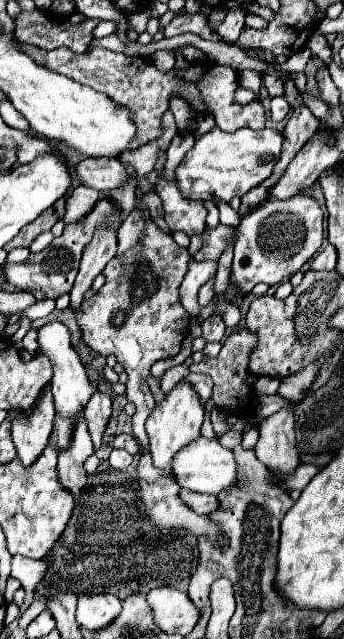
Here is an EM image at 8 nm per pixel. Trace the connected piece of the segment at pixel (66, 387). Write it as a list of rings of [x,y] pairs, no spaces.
[[[53,321],[53,323],[47,323],[45,327],[41,327],[39,329],[39,343],[41,343],[43,353],[51,359],[53,371],[55,371],[55,375],[51,379],[51,391],[53,391],[57,415],[55,415],[55,427],[53,427],[49,445],[55,447],[57,451],[63,451],[63,449],[67,449],[71,445],[71,437],[73,437],[77,419],[79,419],[81,411],[85,409],[87,401],[91,399],[91,395],[97,391],[97,387],[87,381],[87,375],[85,375],[85,369],[81,365],[81,359],[79,359],[77,351],[71,345],[69,329],[63,323]]]

